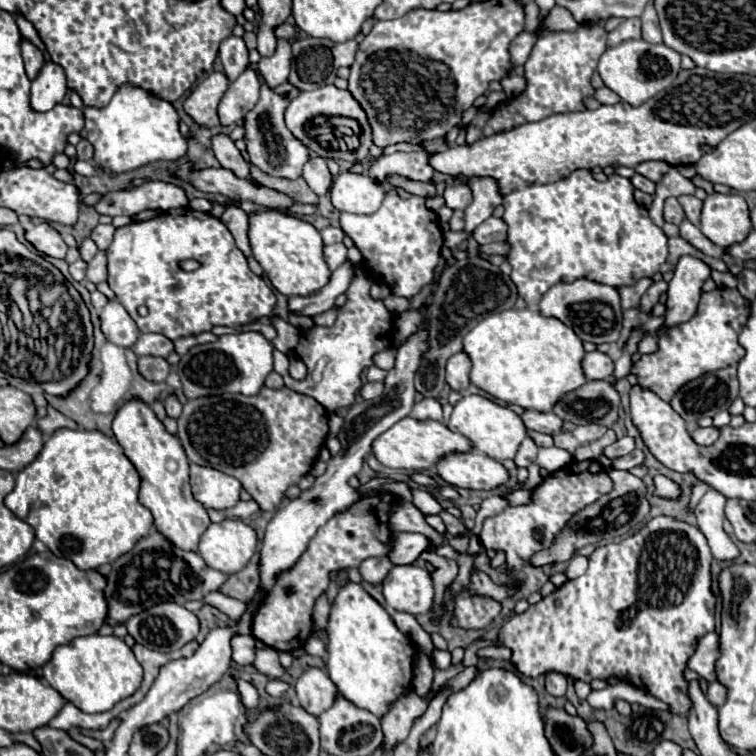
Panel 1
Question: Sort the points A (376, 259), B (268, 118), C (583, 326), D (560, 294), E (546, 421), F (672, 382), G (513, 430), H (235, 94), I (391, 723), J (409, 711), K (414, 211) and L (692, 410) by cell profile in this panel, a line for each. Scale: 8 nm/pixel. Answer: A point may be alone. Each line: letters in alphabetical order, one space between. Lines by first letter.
A K
B
C D
E
F
G
H
I J
L

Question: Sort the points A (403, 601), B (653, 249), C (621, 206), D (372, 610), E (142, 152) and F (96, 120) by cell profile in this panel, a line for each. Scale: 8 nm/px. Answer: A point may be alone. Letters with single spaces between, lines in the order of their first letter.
A
B C
D
E F

